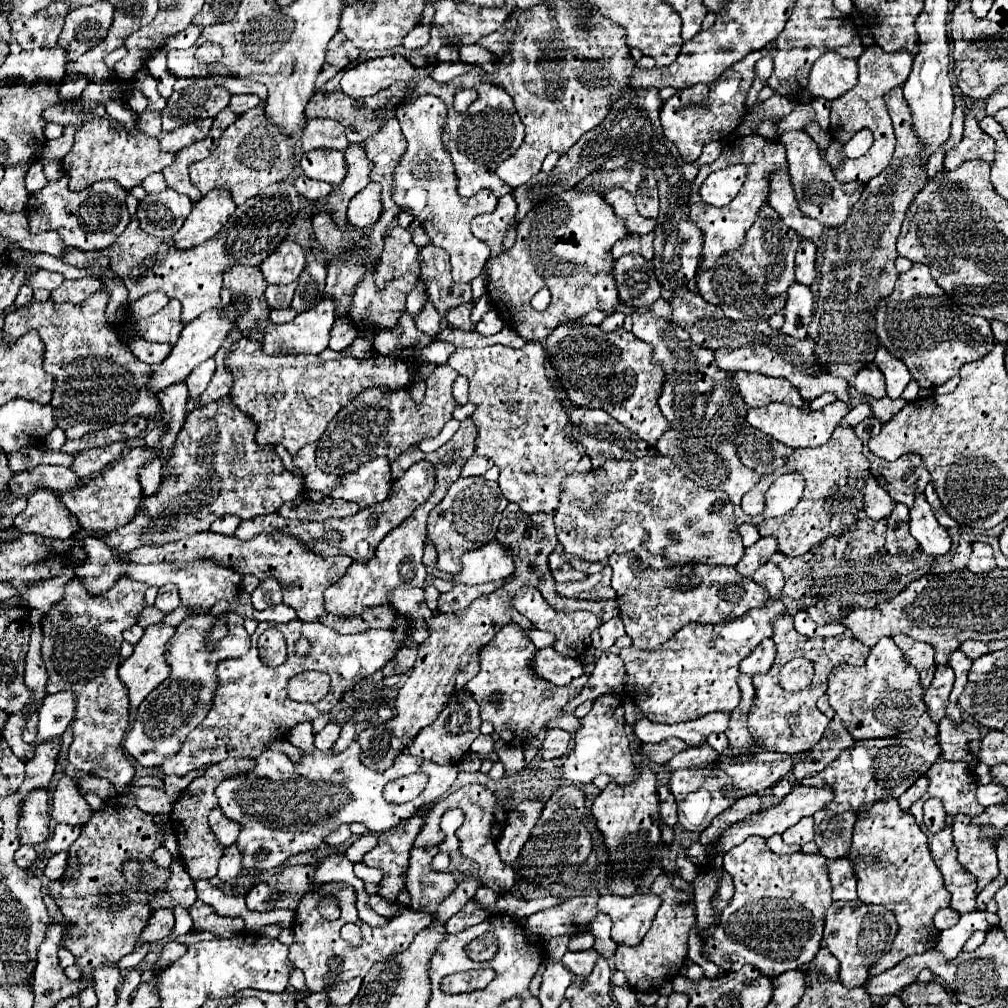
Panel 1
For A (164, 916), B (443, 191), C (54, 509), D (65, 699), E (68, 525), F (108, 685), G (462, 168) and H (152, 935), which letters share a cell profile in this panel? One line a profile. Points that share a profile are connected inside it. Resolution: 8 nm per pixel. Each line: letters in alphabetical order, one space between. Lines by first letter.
A H
B
C E
D
F
G

